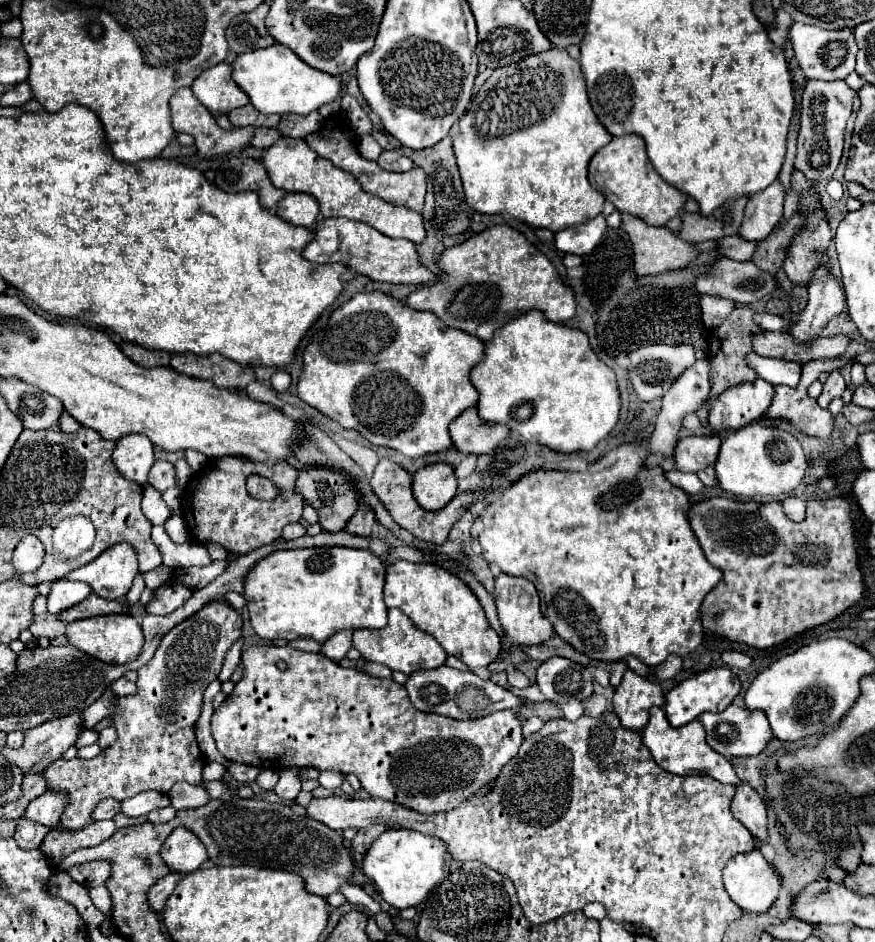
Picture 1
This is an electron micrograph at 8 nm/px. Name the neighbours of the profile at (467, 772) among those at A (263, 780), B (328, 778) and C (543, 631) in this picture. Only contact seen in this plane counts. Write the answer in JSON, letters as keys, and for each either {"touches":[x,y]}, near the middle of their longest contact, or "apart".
{"A":{"touches":[270,769]},"B":{"touches":[333,770]},"C":"apart"}

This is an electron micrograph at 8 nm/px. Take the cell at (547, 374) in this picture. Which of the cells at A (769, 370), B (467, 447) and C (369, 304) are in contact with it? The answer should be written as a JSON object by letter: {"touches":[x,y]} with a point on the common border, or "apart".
{"A":"apart","B":{"touches":[492,421]},"C":{"touches":[470,372]}}

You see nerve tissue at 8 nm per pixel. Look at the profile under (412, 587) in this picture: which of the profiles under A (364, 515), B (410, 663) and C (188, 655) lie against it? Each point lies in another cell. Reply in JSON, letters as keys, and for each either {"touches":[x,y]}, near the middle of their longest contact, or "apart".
{"A":"apart","B":{"touches":[420,629]},"C":"apart"}

